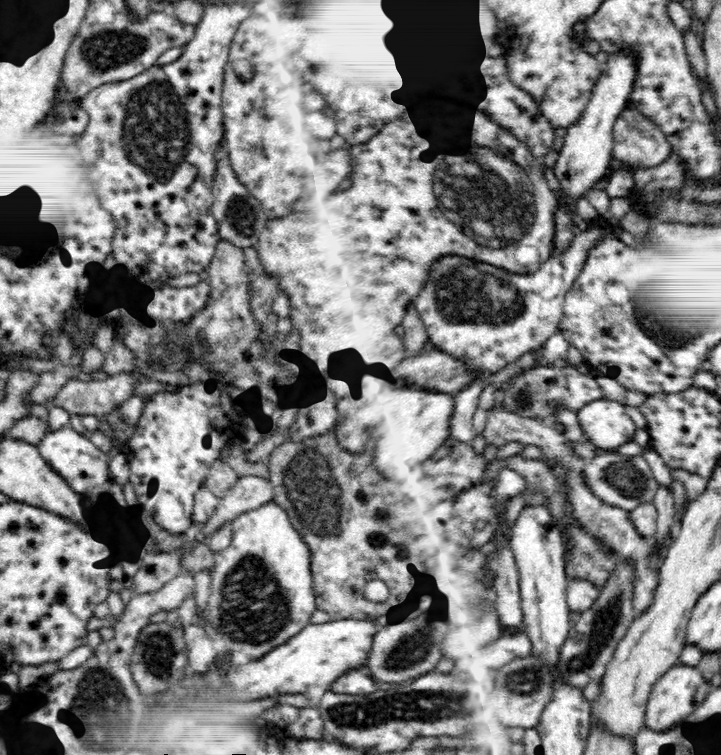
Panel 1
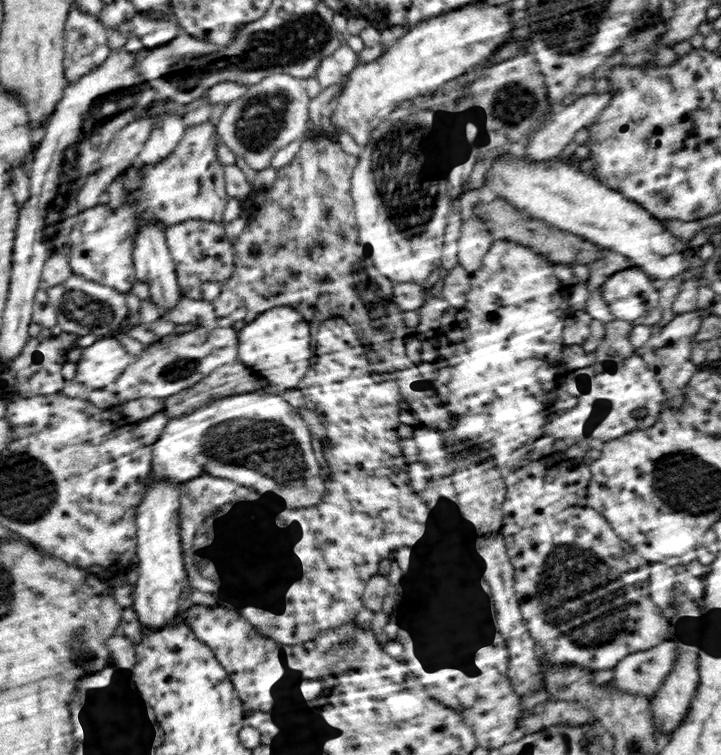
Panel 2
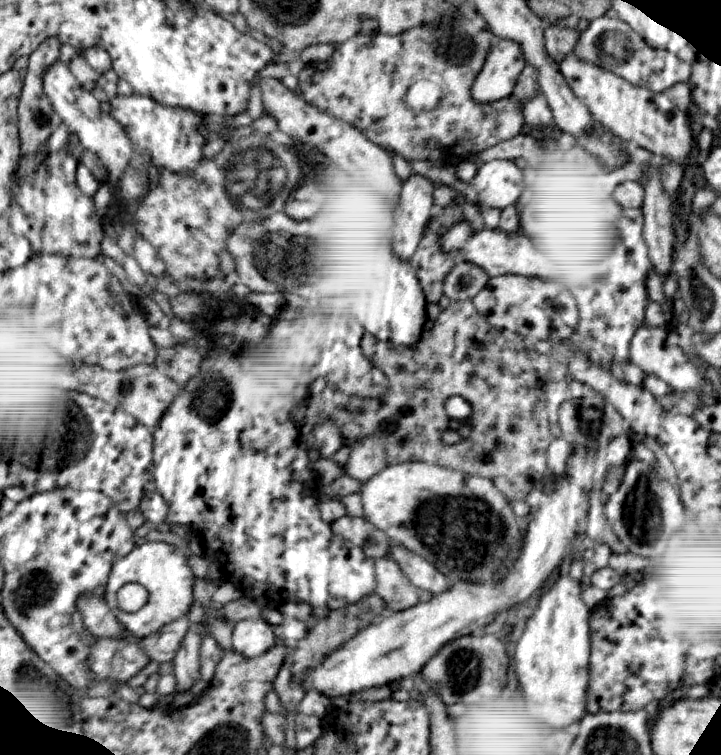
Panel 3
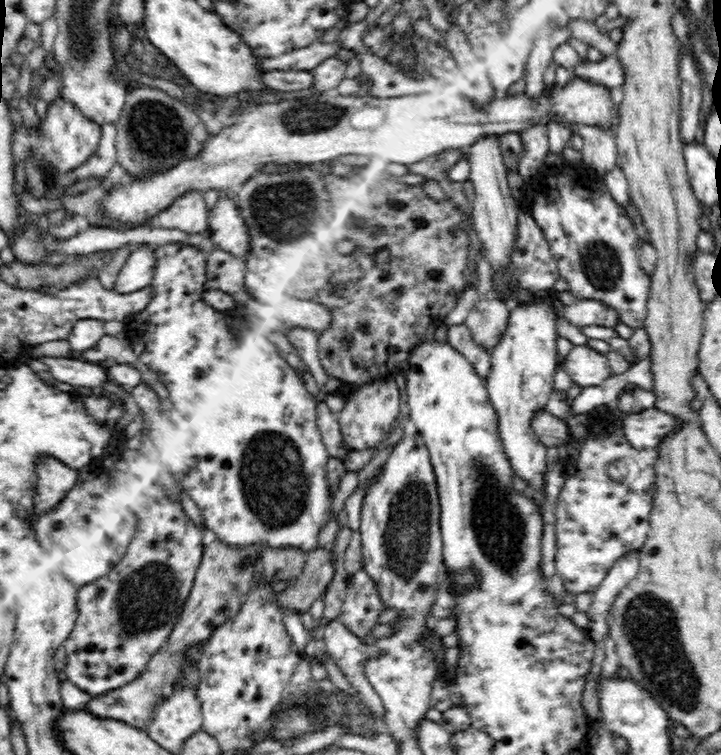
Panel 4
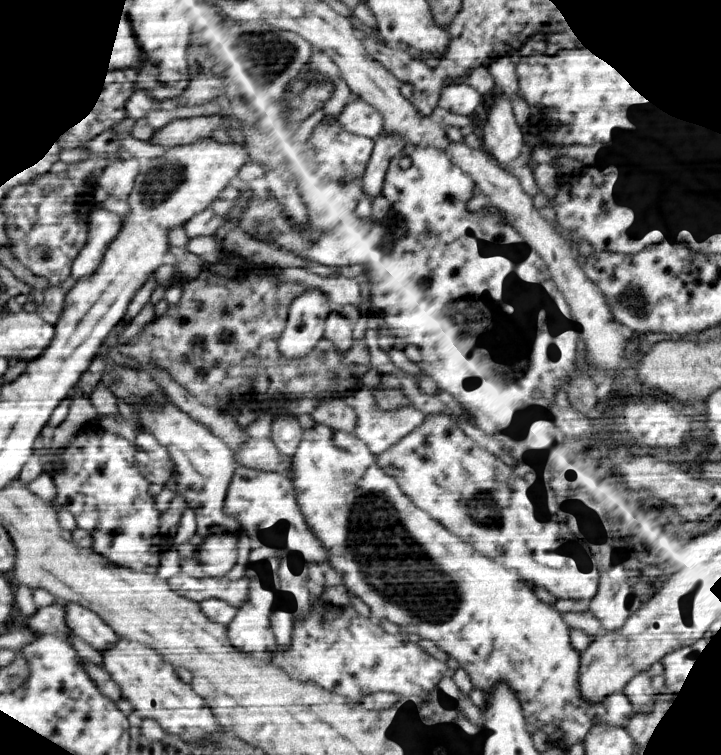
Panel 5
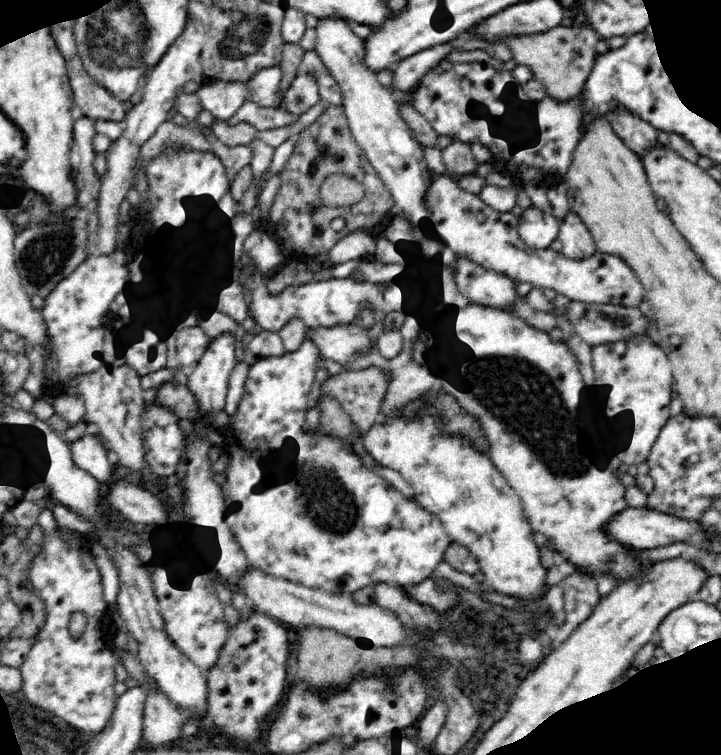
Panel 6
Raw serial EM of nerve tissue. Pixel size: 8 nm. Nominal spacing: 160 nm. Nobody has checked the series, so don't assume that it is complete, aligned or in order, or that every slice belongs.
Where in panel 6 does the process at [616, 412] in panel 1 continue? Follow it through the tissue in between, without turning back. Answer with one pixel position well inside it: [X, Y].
[536, 230]

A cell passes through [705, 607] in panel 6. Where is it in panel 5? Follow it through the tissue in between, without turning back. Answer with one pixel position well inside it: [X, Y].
[610, 748]

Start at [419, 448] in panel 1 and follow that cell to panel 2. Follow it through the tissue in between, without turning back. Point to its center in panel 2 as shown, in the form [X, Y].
[276, 344]

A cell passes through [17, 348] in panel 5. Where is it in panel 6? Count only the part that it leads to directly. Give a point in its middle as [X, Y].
[374, 120]

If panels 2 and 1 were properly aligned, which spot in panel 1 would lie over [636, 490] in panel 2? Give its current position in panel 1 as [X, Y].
[76, 218]

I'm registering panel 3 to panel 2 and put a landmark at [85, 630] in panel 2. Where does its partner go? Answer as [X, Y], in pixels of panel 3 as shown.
[293, 7]

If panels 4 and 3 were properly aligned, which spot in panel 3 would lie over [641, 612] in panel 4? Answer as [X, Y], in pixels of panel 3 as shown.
[288, 13]

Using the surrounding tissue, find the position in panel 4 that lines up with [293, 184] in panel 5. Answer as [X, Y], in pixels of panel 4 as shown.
[236, 222]

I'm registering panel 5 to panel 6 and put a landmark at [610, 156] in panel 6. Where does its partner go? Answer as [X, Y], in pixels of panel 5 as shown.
[141, 622]

